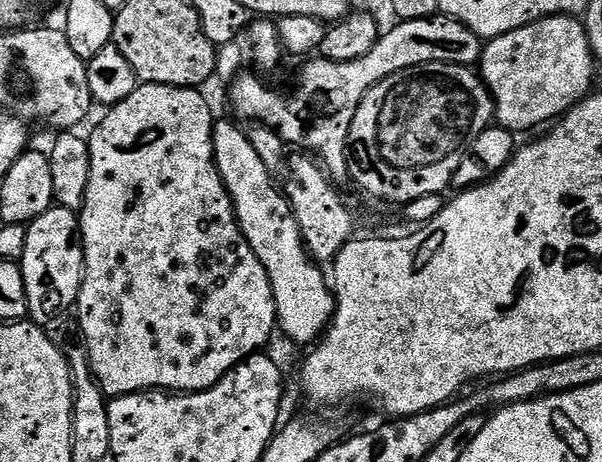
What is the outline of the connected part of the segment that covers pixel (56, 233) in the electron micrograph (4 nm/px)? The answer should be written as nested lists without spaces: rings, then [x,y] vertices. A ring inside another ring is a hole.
[[[54,205],[52,210],[43,212],[34,222],[27,226],[27,244],[23,248],[23,256],[19,260],[23,272],[23,284],[27,284],[27,304],[29,318],[42,328],[60,316],[64,310],[72,311],[77,305],[77,297],[81,291],[81,281],[85,275],[85,249],[81,243],[81,219],[74,211]]]

